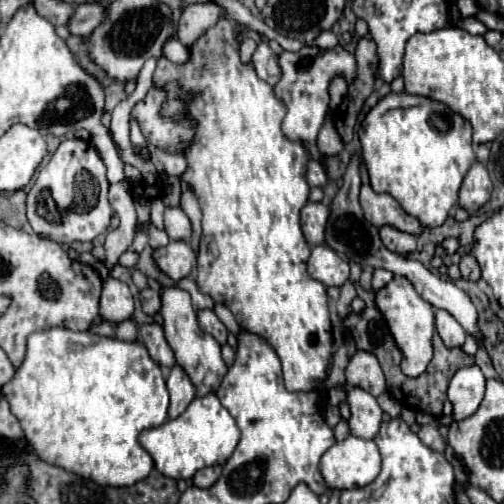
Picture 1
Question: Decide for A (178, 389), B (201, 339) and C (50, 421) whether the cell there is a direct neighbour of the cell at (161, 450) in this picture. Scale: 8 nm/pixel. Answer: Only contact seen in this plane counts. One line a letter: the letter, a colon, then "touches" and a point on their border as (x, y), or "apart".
A: touches (184, 409)
B: touches (205, 394)
C: touches (142, 446)

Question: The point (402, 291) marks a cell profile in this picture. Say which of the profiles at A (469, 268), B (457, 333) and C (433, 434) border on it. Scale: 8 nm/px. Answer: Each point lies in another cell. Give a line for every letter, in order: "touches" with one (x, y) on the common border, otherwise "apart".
A: apart
B: touches (434, 321)
C: apart

